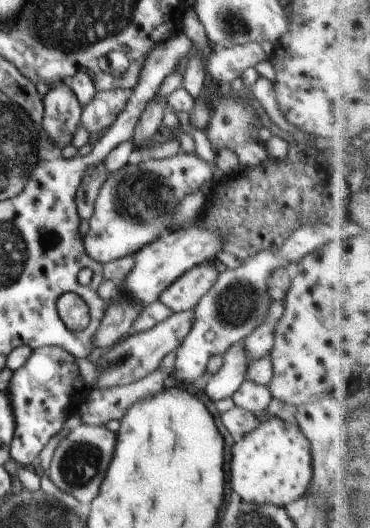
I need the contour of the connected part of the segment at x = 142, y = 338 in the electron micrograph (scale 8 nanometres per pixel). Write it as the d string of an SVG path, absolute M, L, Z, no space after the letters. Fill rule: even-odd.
M194 310L173 313L152 329L146 332L137 332L133 336L128 336L126 340L122 340L120 344L112 346L97 360L98 387L110 388L110 386L128 385L142 380L144 376L148 376L160 366L160 362L168 353L180 350L180 345L190 334L192 326L194 326Z

